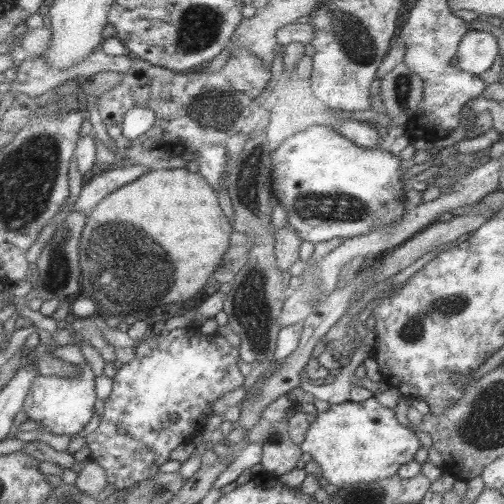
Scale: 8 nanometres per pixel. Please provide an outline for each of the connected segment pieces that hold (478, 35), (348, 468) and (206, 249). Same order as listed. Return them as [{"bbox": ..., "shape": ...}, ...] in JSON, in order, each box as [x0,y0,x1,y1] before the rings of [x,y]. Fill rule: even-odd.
[{"bbox":[456,29,497,75],"shape":[[[470,29],[458,42],[456,67],[474,75],[482,74],[495,60],[497,51],[496,38],[487,29]]]},{"bbox":[298,395,421,488],"shape":[[[373,395],[359,402],[347,400],[341,404],[331,404],[325,411],[318,412],[314,420],[308,424],[304,439],[298,445],[301,452],[307,452],[311,460],[318,464],[323,479],[336,488],[343,485],[367,484],[394,476],[401,464],[412,459],[414,452],[421,447],[413,430],[409,426],[399,424],[393,409],[381,406]]]},{"bbox":[77,167,232,316],"shape":[[[156,167],[151,171],[143,173],[138,176],[134,182],[124,184],[119,189],[115,190],[105,196],[97,203],[87,215],[84,228],[79,242],[79,268],[80,268],[80,290],[77,296],[87,296],[93,301],[93,304],[97,307],[99,315],[120,315],[125,316],[127,312],[135,310],[135,308],[152,308],[159,306],[160,304],[176,303],[191,298],[194,294],[201,291],[201,288],[205,286],[209,272],[213,272],[217,268],[217,264],[221,262],[221,256],[225,254],[227,248],[229,248],[229,238],[231,236],[232,228],[228,222],[228,219],[223,215],[219,202],[217,202],[217,193],[215,190],[206,183],[206,180],[195,172],[190,172],[185,167],[181,168],[162,168]],[[141,224],[143,224],[143,258],[147,258],[147,264],[143,262],[141,266]]]}]

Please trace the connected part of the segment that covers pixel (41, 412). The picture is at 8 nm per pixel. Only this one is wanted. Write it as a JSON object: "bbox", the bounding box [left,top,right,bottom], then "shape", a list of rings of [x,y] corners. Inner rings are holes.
{"bbox":[21,345,96,437],"shape":[[[77,345],[57,346],[56,349],[48,349],[48,351],[53,358],[59,358],[63,362],[77,366],[80,374],[72,379],[47,378],[39,374],[34,376],[21,405],[21,410],[27,415],[27,420],[39,424],[39,432],[51,432],[57,434],[57,436],[66,434],[75,437],[83,426],[89,422],[91,414],[94,413],[93,404],[95,404],[96,397],[93,391],[95,386],[93,379],[95,376],[93,376],[87,361],[83,359]]]}

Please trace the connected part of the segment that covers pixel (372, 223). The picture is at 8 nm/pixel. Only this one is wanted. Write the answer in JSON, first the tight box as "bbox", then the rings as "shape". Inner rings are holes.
{"bbox":[270,125,405,245],"shape":[[[309,125],[284,141],[271,155],[270,195],[276,205],[284,208],[287,223],[302,240],[315,245],[333,238],[354,238],[379,231],[399,221],[405,213],[402,172],[405,163],[389,151],[361,148],[343,138],[331,126]]]}

